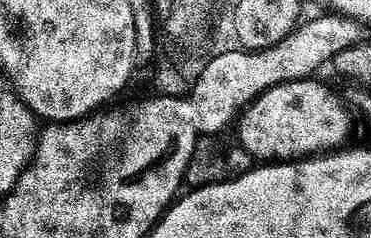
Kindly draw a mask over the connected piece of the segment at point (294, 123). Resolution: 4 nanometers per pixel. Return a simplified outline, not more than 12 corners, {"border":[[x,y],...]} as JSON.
{"border":[[311,77],[257,95],[245,119],[284,119],[325,153],[349,140],[350,115]]}

